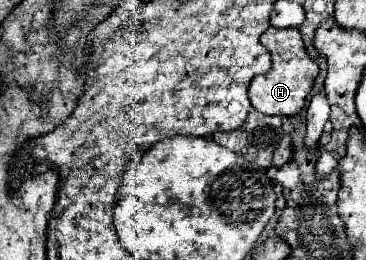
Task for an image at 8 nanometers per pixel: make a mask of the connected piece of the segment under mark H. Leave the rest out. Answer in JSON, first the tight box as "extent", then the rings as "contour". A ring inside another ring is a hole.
{"extent":[250,27,318,117],"contour":[[[270,27],[262,33],[260,43],[270,51],[272,55],[272,69],[266,75],[256,75],[250,81],[250,101],[256,111],[262,111],[266,115],[278,115],[278,117],[292,117],[300,113],[300,109],[306,103],[306,95],[312,91],[314,79],[318,75],[318,65],[308,57],[304,41],[300,37],[298,29],[276,29]]]}

